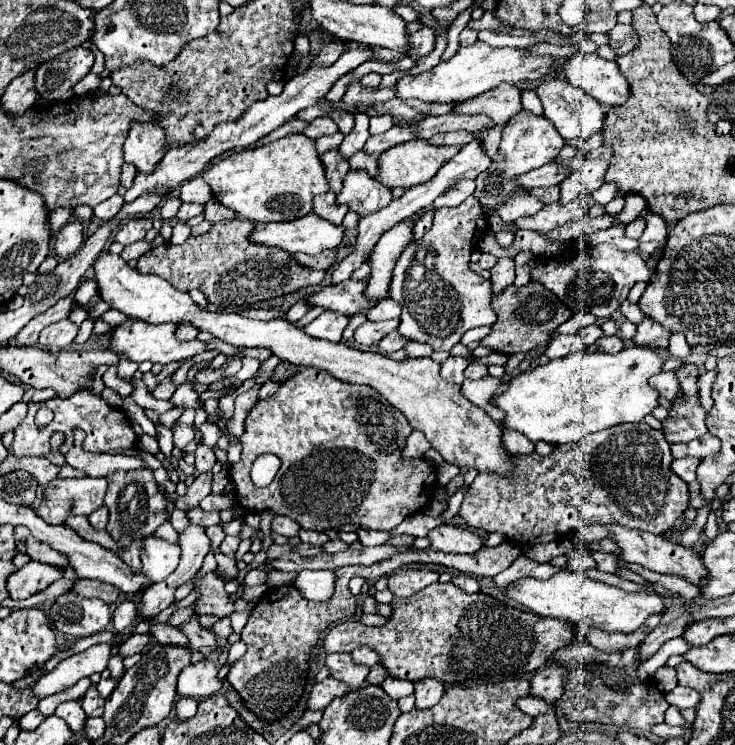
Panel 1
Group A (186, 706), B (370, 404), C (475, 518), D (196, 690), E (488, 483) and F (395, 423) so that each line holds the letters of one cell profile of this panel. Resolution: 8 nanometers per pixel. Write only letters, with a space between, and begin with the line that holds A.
A
B F
C E
D

